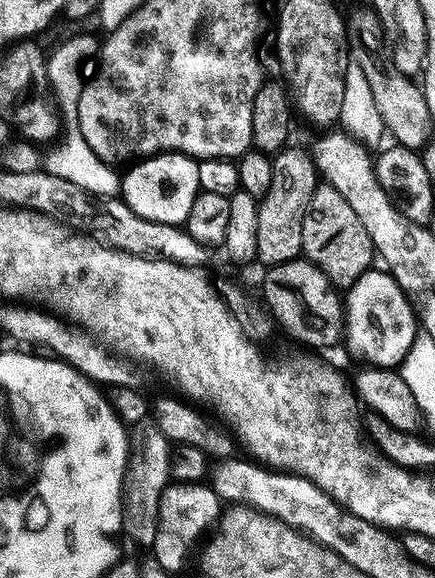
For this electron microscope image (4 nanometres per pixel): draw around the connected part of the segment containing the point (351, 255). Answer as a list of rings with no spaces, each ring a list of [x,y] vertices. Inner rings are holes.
[[[320,183],[313,194],[313,202],[305,214],[303,223],[302,255],[331,279],[340,290],[346,290],[361,278],[371,267],[371,260],[376,259],[369,234],[361,224],[357,213],[331,184]]]

